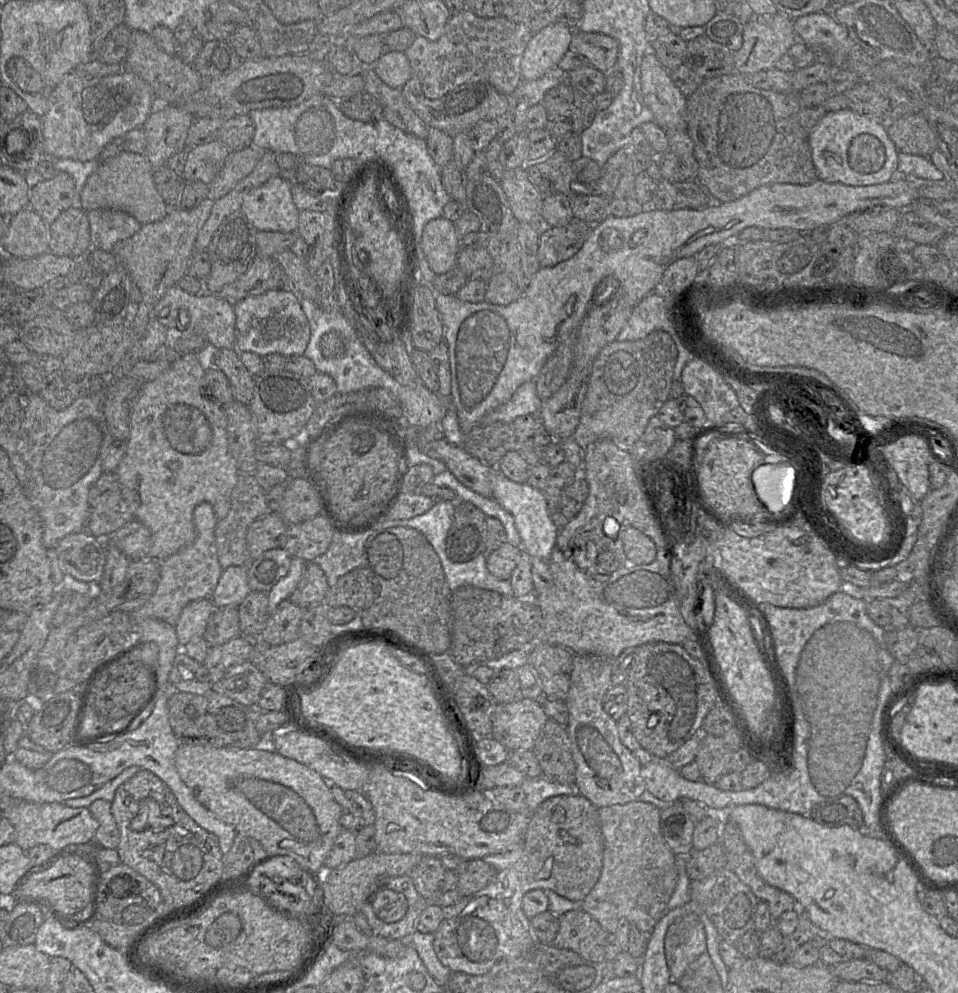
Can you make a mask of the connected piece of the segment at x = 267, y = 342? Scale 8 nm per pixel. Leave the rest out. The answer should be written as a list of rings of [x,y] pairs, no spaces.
[[[292,289],[269,290],[261,295],[241,300],[234,306],[236,315],[235,349],[239,352],[252,352],[259,356],[278,353],[282,356],[303,355],[310,339],[310,325],[304,314],[299,295]]]

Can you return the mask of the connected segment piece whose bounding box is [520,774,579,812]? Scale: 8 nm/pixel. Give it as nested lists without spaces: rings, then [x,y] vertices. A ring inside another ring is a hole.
[[[543,774],[536,778],[526,777],[520,787],[525,793],[530,812],[550,797],[579,794],[576,784],[560,784],[546,778]]]

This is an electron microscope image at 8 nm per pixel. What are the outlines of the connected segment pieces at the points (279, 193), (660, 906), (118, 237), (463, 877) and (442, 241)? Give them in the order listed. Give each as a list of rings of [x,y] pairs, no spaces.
[[[277,175],[250,191],[241,206],[241,212],[257,231],[296,232],[299,210],[293,202],[291,184]]]
[[[636,800],[626,804],[599,807],[598,814],[603,836],[602,870],[594,887],[582,900],[581,909],[590,914],[607,933],[614,933],[619,919],[626,918],[631,925],[650,935],[665,915],[665,908],[678,880],[675,855],[660,829],[661,811],[651,803]]]
[[[117,209],[87,212],[93,249],[112,252],[114,247],[132,237],[142,225],[131,214]]]
[[[471,859],[464,860],[456,872],[458,889],[466,897],[483,889],[498,871],[483,859]]]
[[[442,216],[430,220],[423,228],[421,243],[426,260],[436,275],[457,265],[460,237],[452,221]]]

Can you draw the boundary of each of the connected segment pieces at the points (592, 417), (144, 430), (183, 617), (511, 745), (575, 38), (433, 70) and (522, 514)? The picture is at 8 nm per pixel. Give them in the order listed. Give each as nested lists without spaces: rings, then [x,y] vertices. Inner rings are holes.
[[[663,330],[639,340],[615,340],[604,346],[591,365],[580,420],[572,436],[576,443],[584,450],[598,440],[610,439],[621,449],[631,450],[650,418],[670,398],[677,357],[676,344]]]
[[[186,353],[173,362],[169,368],[156,379],[144,382],[138,396],[132,404],[130,413],[130,435],[127,440],[127,450],[117,467],[115,474],[120,484],[122,496],[128,504],[134,519],[145,525],[151,533],[151,541],[146,559],[164,560],[182,551],[194,542],[196,538],[196,529],[193,512],[195,507],[200,503],[210,503],[217,520],[225,518],[230,509],[231,494],[237,483],[239,471],[229,449],[227,419],[224,407],[218,402],[213,403],[211,400],[213,396],[210,386],[206,387],[205,385],[203,392],[201,389],[205,378],[204,369],[206,368],[208,368],[207,364],[204,363],[204,361],[200,361],[196,353]]]
[[[210,598],[193,601],[182,610],[175,624],[177,638],[182,648],[194,637],[204,635],[214,610],[215,607]]]
[[[521,698],[497,704],[491,737],[509,751],[532,750],[547,720],[542,700]]]
[[[573,29],[569,49],[583,55],[590,65],[604,73],[616,67],[619,56],[618,41],[600,32]]]
[[[463,9],[451,15],[443,34],[436,40],[428,40],[416,35],[412,44],[404,51],[412,74],[415,74],[421,84],[425,97],[436,99],[448,91],[471,82],[487,82],[504,95],[511,95],[522,83],[521,61],[524,51],[533,33],[527,22],[514,23],[506,17],[480,17]]]
[[[497,468],[490,472],[492,497],[514,518],[515,527],[521,537],[521,548],[527,551],[531,557],[547,560],[556,544],[558,529],[549,517],[547,502],[543,491],[525,483],[516,483],[503,474]]]

